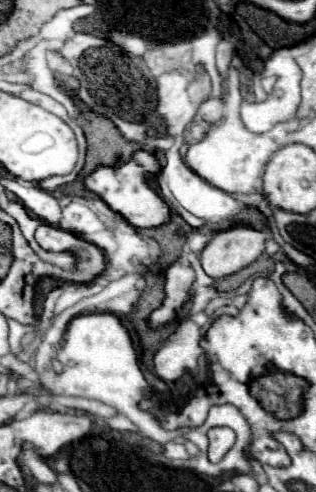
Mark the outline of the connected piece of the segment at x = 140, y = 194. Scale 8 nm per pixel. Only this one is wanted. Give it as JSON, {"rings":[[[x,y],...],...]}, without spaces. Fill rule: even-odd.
{"rings":[[[135,150],[129,160],[115,158],[113,164],[97,166],[91,174],[83,178],[83,184],[87,190],[97,194],[101,200],[105,200],[111,210],[119,212],[129,224],[137,228],[157,228],[171,220],[169,204],[153,188],[153,182],[159,176],[159,172],[161,172],[161,164],[153,152]]]}

